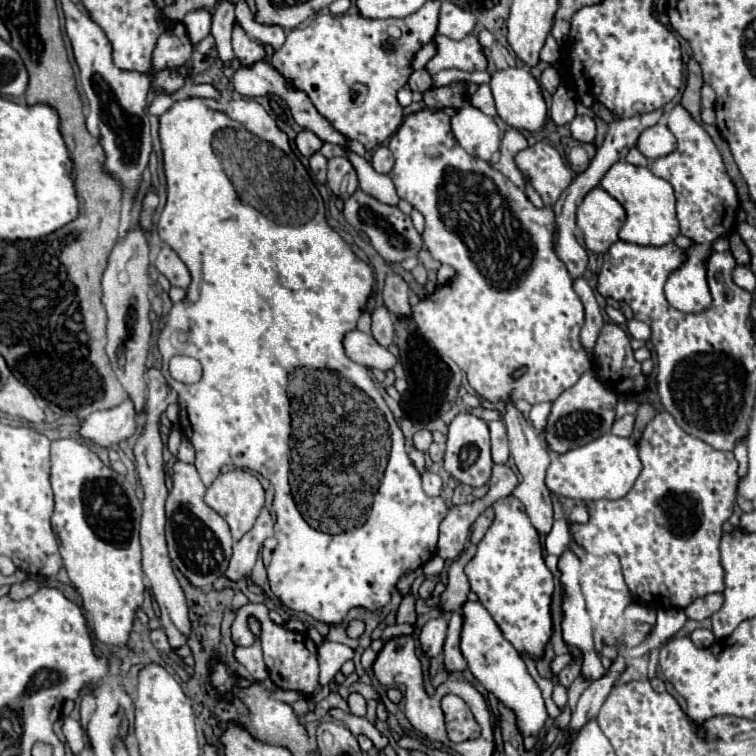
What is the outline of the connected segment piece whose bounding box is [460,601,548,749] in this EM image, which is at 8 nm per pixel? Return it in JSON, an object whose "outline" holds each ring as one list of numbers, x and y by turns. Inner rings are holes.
{"outline":[[466,601,462,607,462,637,460,637,460,651,464,659,468,661,468,667,472,675,484,685,486,691,494,693,498,701,502,701,506,707,510,707,516,713,518,727,524,733,524,747,534,749,538,731,546,725,548,713,544,707,542,693,536,685,536,681,530,677,524,659,518,655,518,651,502,637,498,625,490,617,490,613,484,609,478,601]]}

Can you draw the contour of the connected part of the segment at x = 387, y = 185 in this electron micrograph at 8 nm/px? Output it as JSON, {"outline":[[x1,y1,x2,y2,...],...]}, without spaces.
{"outline":[[348,151,348,159,350,159,350,163,354,165,354,169,358,173,358,183,360,183,360,189,364,193,368,193,374,199,378,199,382,203,388,203,388,205,398,203,400,197,396,195,396,187,394,187,394,183,388,175,376,173,364,157,358,157,352,151]]}

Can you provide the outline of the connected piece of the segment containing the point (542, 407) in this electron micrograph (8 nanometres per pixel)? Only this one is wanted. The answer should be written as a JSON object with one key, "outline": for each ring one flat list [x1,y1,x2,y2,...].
{"outline":[[536,403,530,411,530,419,538,431,538,435,542,437,542,425,546,423,546,415,550,413,550,403]]}

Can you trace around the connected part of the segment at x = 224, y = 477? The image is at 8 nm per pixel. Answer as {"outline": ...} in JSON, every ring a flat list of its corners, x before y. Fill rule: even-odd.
{"outline":[[232,469,228,473,220,473,214,483,208,487,204,501,208,507,212,507,220,517,226,519,226,523,230,525,232,537,234,541,240,541,244,537,244,533,248,533,260,513,260,509,264,507,264,489,260,485,260,481,246,473,244,469]]}

